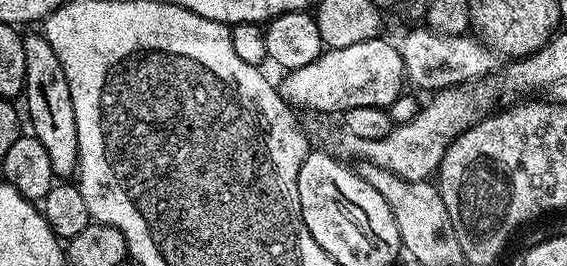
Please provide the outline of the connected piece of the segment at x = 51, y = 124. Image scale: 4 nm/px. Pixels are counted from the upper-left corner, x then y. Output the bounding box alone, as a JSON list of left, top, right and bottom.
[23,35,78,178]

